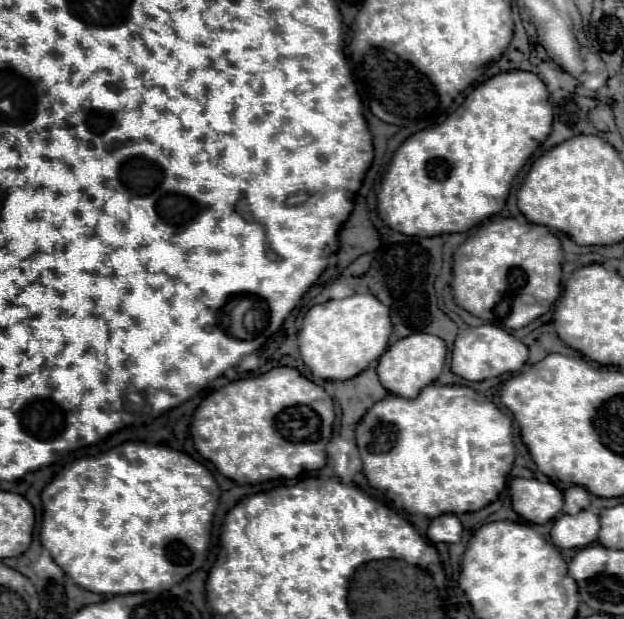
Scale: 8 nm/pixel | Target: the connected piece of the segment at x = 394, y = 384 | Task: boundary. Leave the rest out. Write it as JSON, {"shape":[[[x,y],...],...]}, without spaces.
{"shape":[[[416,332],[412,336],[398,340],[384,352],[384,356],[378,362],[378,376],[388,392],[398,394],[402,398],[416,398],[424,386],[432,384],[440,376],[444,360],[446,360],[446,342],[438,336]]]}

